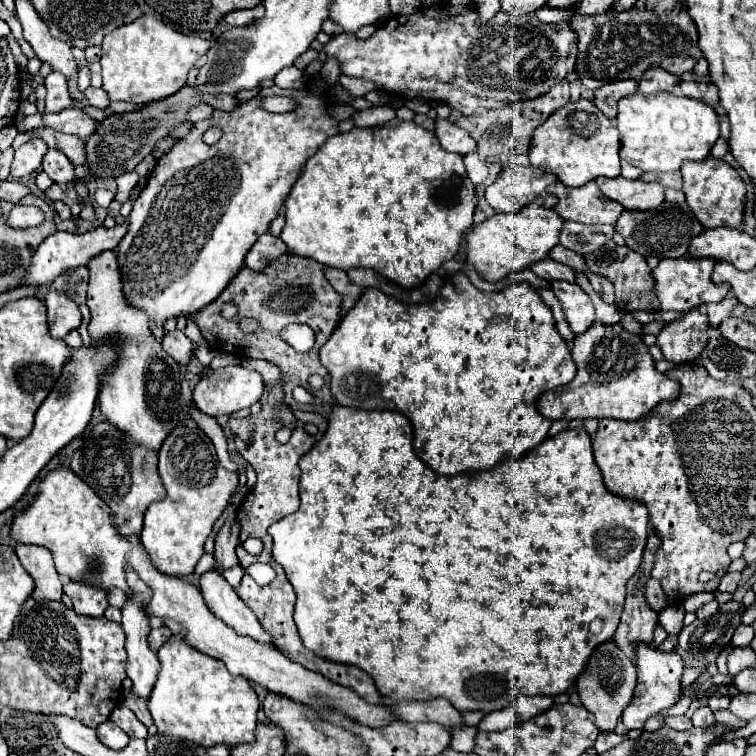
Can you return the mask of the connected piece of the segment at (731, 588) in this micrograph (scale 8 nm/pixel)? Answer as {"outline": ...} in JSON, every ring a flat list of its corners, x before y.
{"outline":[[726,573,722,577,722,583,720,583,720,591,728,591,728,593,734,593,736,587,738,587,738,581,740,581,740,573]]}

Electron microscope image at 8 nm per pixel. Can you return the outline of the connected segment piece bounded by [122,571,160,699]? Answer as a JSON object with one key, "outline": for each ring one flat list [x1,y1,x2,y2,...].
{"outline":[[130,571,128,579,130,579,130,589,134,591,134,599,128,599,122,607,122,627,126,631,126,651,128,651,126,673,132,679,132,691,138,697,148,699,152,693,154,681,158,677,158,671,160,671,160,661,156,659,156,655,150,651,150,647,146,643,146,635,150,631,150,625,148,625,148,615,142,615,142,607,138,607,138,603,142,603,142,599,146,599,146,595,150,595,150,591,146,591,146,585,134,575,134,571]]}

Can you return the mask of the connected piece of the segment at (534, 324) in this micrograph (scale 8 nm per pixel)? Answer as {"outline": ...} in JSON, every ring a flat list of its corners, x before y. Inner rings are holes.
{"outline":[[464,273,452,275,446,281,446,285,442,287,438,299,432,303,424,303,424,305,404,305,404,303,396,301,394,297,384,295,380,289,374,289,374,287,368,289,356,301,356,305,346,313,346,317,342,319,338,329,332,333,332,337,322,345,320,361,332,377,332,385,330,385,332,395,338,399,340,405,356,407,356,409,386,409,386,411,398,411,398,413,406,415,414,427,414,453,438,475,462,475,462,473,472,473,472,471,488,471,494,465,498,465,500,461,518,459,532,447,540,445,548,437,548,429,552,423,548,419,542,419,542,415,538,415,536,399,550,389,568,385,570,379,574,379,574,375,576,375,576,367,570,357,570,349,566,347,564,339,560,337,560,333,556,329,552,311,544,305,544,301,538,297,534,287,530,287,528,283,518,283,518,285,508,287,506,291,488,295,488,293,478,291,468,281,468,277],[506,317,510,319,510,323,496,321,496,319,506,319]]}

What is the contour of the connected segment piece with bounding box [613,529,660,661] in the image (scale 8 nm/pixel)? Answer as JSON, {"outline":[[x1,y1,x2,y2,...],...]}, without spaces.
{"outline":[[652,529,648,535,648,545,644,549,640,571,628,583,624,613,613,636,613,643,616,643,616,646,626,655,630,655,632,661,634,661,634,643,636,641,652,643,652,633,654,633,654,627,658,625,658,613,648,605,644,595,644,585,650,579,652,563,660,549,660,537,654,533,656,531]]}

